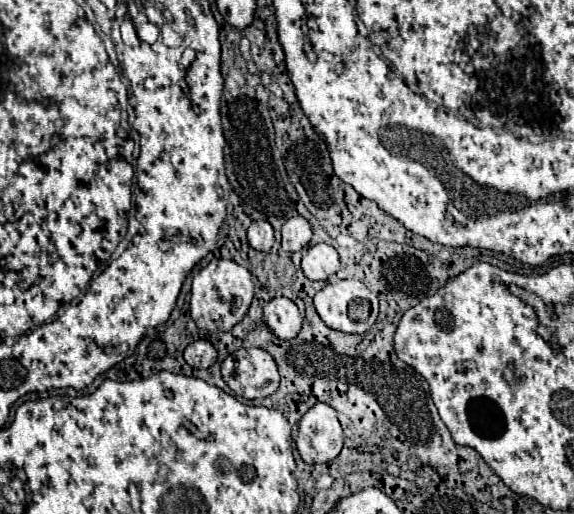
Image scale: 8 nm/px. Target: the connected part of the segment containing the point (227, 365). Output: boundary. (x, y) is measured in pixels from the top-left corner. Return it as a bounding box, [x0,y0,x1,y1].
[221,349,279,399]

